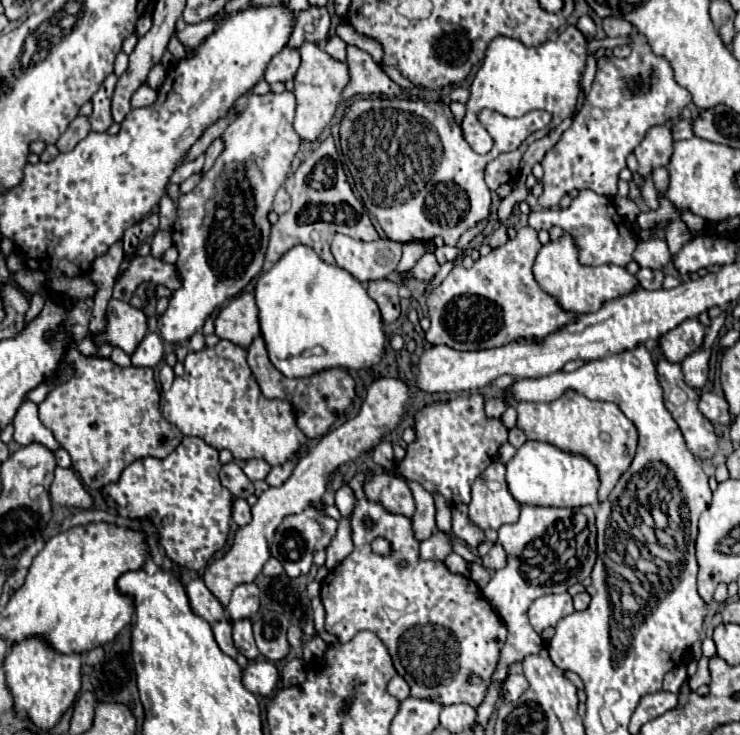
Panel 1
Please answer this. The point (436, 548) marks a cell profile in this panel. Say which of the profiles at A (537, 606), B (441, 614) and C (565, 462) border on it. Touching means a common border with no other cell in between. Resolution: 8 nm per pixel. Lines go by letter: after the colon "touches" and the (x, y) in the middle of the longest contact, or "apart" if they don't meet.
A: apart
B: touches (426, 559)
C: apart

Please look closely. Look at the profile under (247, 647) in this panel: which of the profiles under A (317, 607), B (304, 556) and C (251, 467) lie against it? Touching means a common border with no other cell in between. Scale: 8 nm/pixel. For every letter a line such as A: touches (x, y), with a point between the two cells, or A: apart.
A: apart
B: apart
C: apart

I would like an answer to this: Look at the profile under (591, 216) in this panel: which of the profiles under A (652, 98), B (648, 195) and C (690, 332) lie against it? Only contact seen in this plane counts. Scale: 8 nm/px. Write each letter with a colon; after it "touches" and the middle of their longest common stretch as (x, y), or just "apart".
A: touches (596, 193)
B: apart
C: apart

